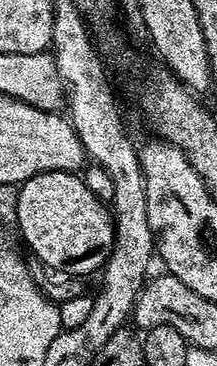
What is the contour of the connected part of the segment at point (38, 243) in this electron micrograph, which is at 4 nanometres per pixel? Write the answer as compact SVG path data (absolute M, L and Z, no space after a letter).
M41 172L18 188L16 225L22 231L33 255L56 270L70 272L73 276L89 277L89 272L97 273L110 257L110 247L114 245L114 218L111 209L83 182L81 175L73 172Z

